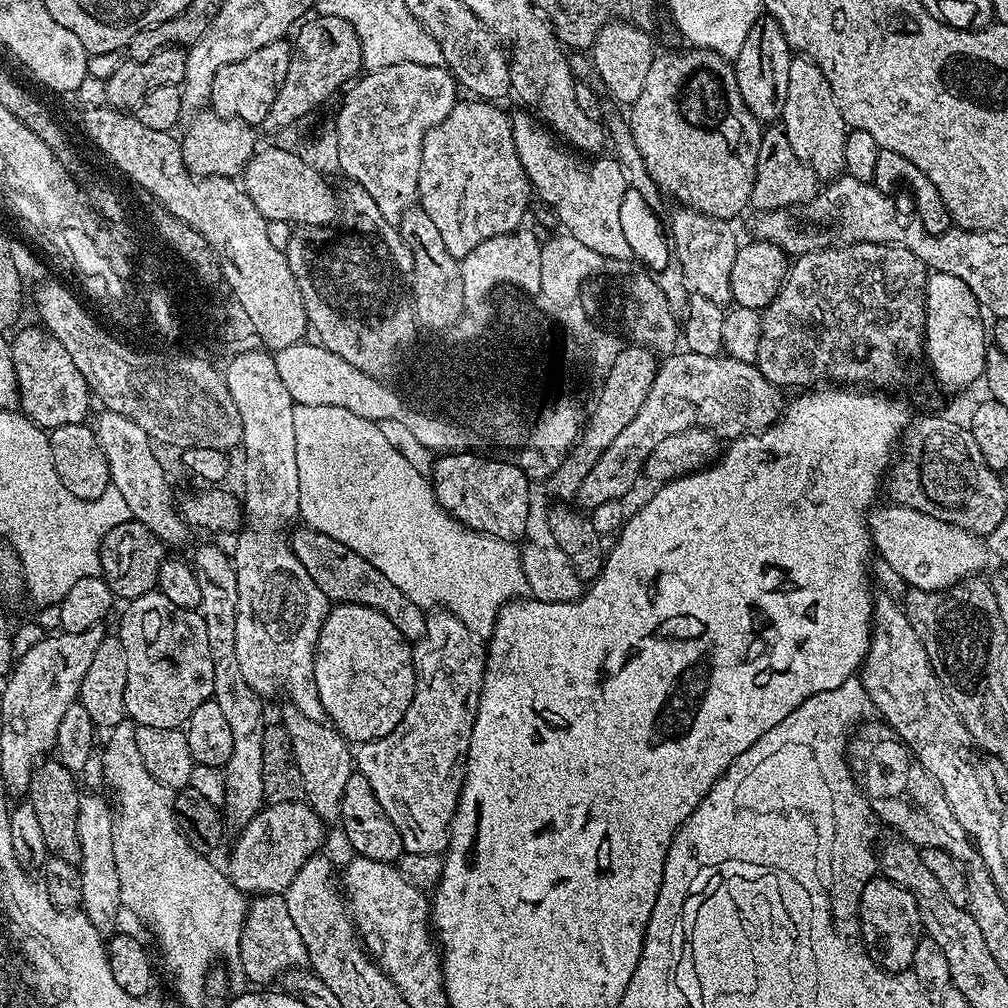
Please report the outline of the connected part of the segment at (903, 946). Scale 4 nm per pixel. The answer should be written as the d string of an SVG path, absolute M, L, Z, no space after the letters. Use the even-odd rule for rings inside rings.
M883 878L867 880L860 899L860 937L864 939L864 949L877 966L887 972L909 971L914 962L914 950L918 950L922 938L914 894Z

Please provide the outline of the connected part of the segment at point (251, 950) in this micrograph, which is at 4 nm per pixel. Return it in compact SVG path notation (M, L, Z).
M266 892L249 903L240 939L239 964L252 986L271 985L268 984L271 980L279 981L285 972L303 969L308 964L302 934L298 934L298 926L294 926L294 921L290 919L290 910L281 893Z

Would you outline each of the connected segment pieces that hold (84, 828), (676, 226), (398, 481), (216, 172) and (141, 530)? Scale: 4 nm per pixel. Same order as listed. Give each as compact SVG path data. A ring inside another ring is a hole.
M92 792L81 795L78 802L78 846L80 847L79 870L82 874L82 910L94 922L101 934L117 931L116 919L122 913L118 868L114 866L114 808Z
M678 206L669 215L669 233L674 256L684 281L697 295L710 298L719 304L731 301L730 272L740 247L740 239L729 221L716 219L694 211L693 208Z
M297 404L294 410L294 442L298 450L299 519L309 528L318 530L322 534L330 534L330 538L342 542L342 546L350 546L350 550L354 550L354 554L362 554L362 558L366 558L366 562L370 562L370 566L382 570L382 574L386 574L386 578L390 578L390 582L394 582L394 586L398 586L398 590L402 590L402 594L406 594L406 598L410 598L410 602L414 602L419 608L432 610L439 606L441 609L452 612L466 626L466 630L473 632L480 641L486 642L492 636L502 606L510 600L523 597L528 592L526 574L522 570L520 561L521 549L513 541L499 540L493 536L470 530L465 524L458 523L438 502L429 477L418 474L418 471L410 466L407 458L387 440L386 435L379 432L376 423L372 423L366 418L360 418L357 414L352 414L350 410L343 409L342 406Z
M201 110L191 117L182 135L184 161L193 176L227 176L236 178L243 173L248 161L256 155L257 129L232 116L220 116L211 110Z
M128 519L114 526L102 538L100 543L99 575L110 586L113 597L127 602L142 594L153 591L158 582L158 570L166 559L166 546L142 522Z

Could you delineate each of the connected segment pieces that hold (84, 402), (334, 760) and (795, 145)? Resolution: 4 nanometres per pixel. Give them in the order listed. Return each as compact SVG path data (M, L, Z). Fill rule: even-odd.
M35 327L19 329L10 342L16 387L20 394L19 411L33 424L39 424L45 430L63 424L85 423L89 419L87 416L92 395L82 372L57 339L49 335L45 329Z
M288 706L285 709L282 723L286 734L290 734L290 746L294 746L294 762L298 762L298 770L302 773L306 802L318 813L321 820L339 821L342 793L346 791L346 782L350 782L354 774L353 749L341 732L337 732L327 723L306 718L306 714L294 707Z
M794 58L790 62L790 82L786 85L786 106L782 113L782 127L786 138L790 138L790 146L794 154L810 170L814 170L817 181L831 182L844 172L844 148L848 137L848 123L842 118L842 110L838 110L838 102L830 90L830 82L826 82L826 74L811 58Z

